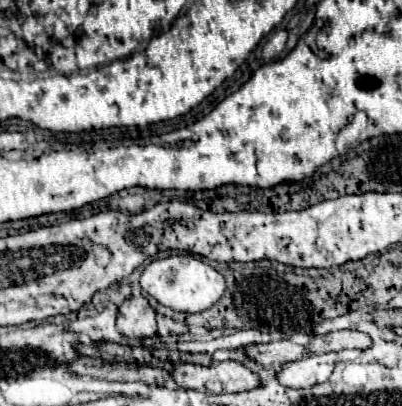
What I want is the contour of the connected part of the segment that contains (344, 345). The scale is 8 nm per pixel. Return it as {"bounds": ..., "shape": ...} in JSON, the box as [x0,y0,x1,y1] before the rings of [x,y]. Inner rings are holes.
{"bounds":[307,331,371,353],"shape":[[[335,331],[327,335],[313,335],[307,343],[309,353],[329,353],[341,349],[367,349],[371,345],[369,335],[359,331]]]}

